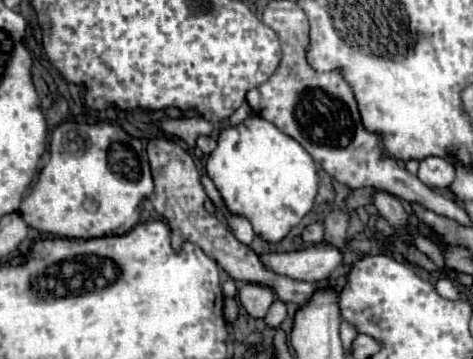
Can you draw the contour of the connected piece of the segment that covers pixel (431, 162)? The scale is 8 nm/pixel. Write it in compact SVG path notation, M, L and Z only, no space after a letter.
M428 157L420 161L418 179L428 185L430 189L446 189L452 185L452 179L456 175L456 169L452 163L440 157Z

